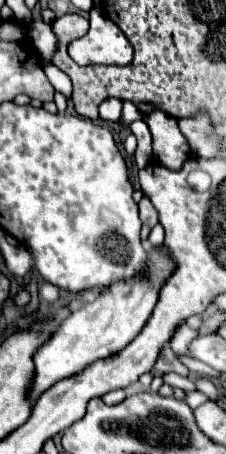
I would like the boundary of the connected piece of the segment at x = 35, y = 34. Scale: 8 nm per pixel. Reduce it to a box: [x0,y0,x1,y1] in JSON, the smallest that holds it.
[28,22,58,62]

